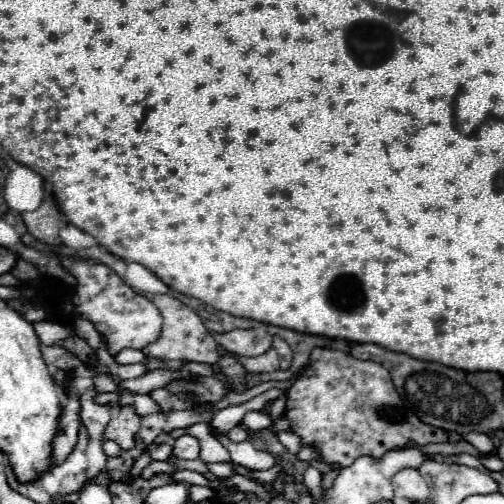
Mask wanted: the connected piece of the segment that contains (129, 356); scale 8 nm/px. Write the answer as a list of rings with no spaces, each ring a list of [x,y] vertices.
[[[125,348],[125,350],[121,350],[121,352],[115,356],[115,360],[117,360],[119,364],[135,364],[135,362],[143,362],[145,356],[143,356],[141,350]]]

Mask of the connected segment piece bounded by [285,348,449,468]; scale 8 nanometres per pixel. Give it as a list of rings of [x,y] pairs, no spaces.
[[[315,348],[311,352],[309,368],[305,368],[299,374],[299,378],[289,388],[287,396],[289,398],[287,398],[285,418],[291,422],[291,432],[295,432],[301,438],[303,446],[311,446],[319,454],[319,458],[329,466],[345,468],[351,466],[359,456],[371,456],[379,460],[383,458],[385,452],[393,448],[405,448],[409,442],[415,442],[417,446],[449,442],[447,432],[421,422],[415,416],[415,412],[403,404],[387,368],[383,368],[377,362],[357,360],[349,352]]]

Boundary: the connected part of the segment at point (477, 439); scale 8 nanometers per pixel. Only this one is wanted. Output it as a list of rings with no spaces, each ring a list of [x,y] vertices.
[[[469,432],[469,434],[463,436],[463,440],[471,442],[471,444],[473,444],[479,452],[483,452],[483,454],[489,454],[489,452],[493,450],[493,440],[491,440],[491,436],[487,436],[487,434],[473,434],[473,432]]]

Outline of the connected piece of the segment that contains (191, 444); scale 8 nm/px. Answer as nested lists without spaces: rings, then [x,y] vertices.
[[[185,434],[173,442],[173,456],[183,460],[195,460],[199,456],[199,442],[197,438]]]

